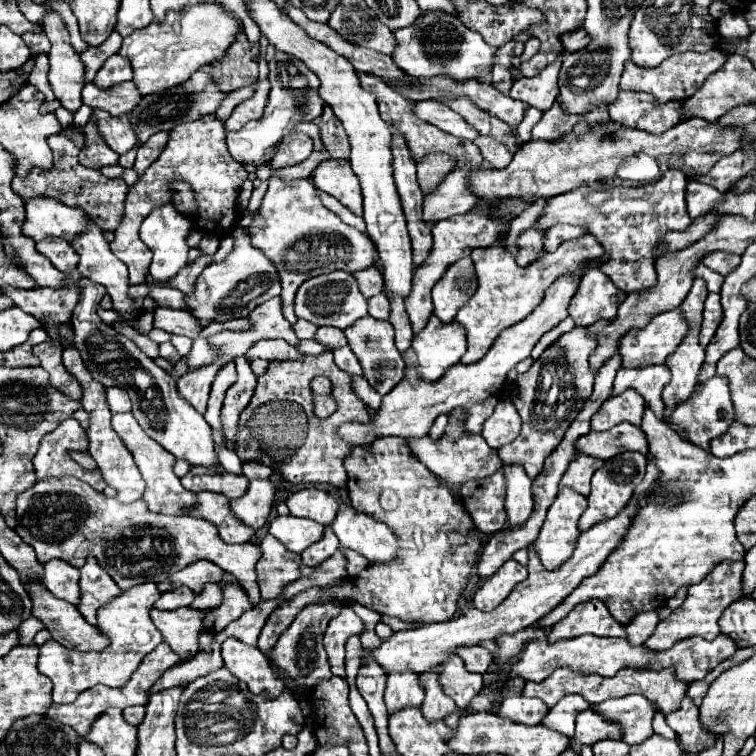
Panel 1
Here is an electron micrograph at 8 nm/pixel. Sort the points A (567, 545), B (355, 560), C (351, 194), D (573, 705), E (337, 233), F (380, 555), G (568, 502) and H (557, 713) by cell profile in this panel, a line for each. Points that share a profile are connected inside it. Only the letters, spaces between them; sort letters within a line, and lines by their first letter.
A G
B
C
D H
E
F

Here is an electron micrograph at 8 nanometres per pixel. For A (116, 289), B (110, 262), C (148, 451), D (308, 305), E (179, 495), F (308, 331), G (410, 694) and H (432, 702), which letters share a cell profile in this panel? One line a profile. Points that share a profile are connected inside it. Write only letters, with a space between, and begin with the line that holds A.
A B
C E
D
F
G
H

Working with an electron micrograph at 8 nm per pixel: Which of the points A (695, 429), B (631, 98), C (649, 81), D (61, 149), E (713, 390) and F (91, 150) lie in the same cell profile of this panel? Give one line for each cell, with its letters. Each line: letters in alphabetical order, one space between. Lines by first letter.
A E
B
C
D
F

